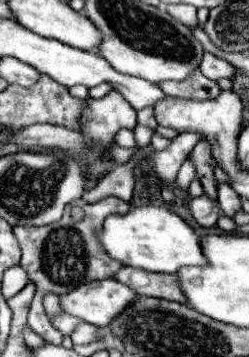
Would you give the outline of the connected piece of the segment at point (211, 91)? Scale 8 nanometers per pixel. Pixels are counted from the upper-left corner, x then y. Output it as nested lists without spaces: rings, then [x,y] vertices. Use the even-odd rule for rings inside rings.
[[[196,70],[190,78],[182,82],[160,82],[160,88],[168,96],[178,96],[186,100],[210,100],[216,98],[222,90],[216,82],[208,80],[200,70]]]

